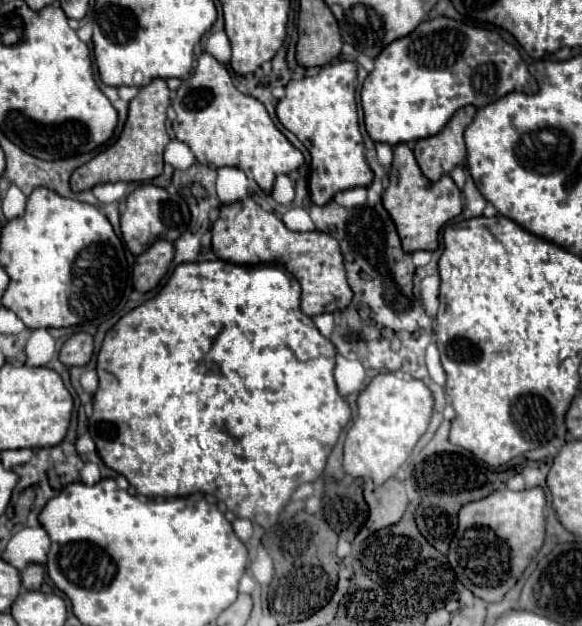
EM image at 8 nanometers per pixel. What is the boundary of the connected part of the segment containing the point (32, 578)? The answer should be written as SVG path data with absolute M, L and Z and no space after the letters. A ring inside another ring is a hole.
M29 565L23 573L21 573L21 585L29 591L37 591L39 585L43 581L43 567L41 565Z

